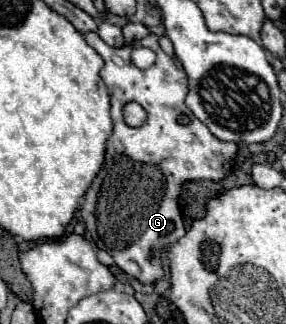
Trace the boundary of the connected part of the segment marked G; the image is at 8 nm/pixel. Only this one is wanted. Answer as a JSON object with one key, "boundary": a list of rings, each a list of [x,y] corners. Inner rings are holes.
{"boundary":[[[85,33],[85,41],[103,57],[105,65],[99,71],[103,83],[109,89],[111,95],[111,117],[113,117],[113,135],[107,141],[107,153],[105,153],[105,165],[95,177],[93,185],[89,187],[87,195],[83,197],[81,203],[81,217],[85,221],[87,231],[91,233],[93,241],[97,243],[99,249],[107,251],[113,259],[115,265],[119,265],[125,273],[137,277],[141,283],[155,283],[157,279],[163,277],[163,267],[159,263],[159,251],[165,249],[169,243],[175,243],[183,233],[183,217],[179,211],[179,195],[181,195],[181,185],[183,181],[189,179],[213,179],[219,181],[223,179],[233,165],[233,157],[237,155],[237,145],[229,141],[221,141],[213,137],[213,133],[203,125],[185,105],[185,95],[187,95],[187,79],[183,69],[179,69],[167,53],[159,47],[157,35],[147,35],[145,39],[133,43],[133,45],[123,45],[119,49],[109,47],[97,33]],[[133,47],[151,47],[157,53],[157,63],[149,69],[139,69],[131,61],[131,51]],[[127,101],[137,101],[145,111],[147,111],[147,123],[139,129],[127,127],[123,121],[123,105]]]}

